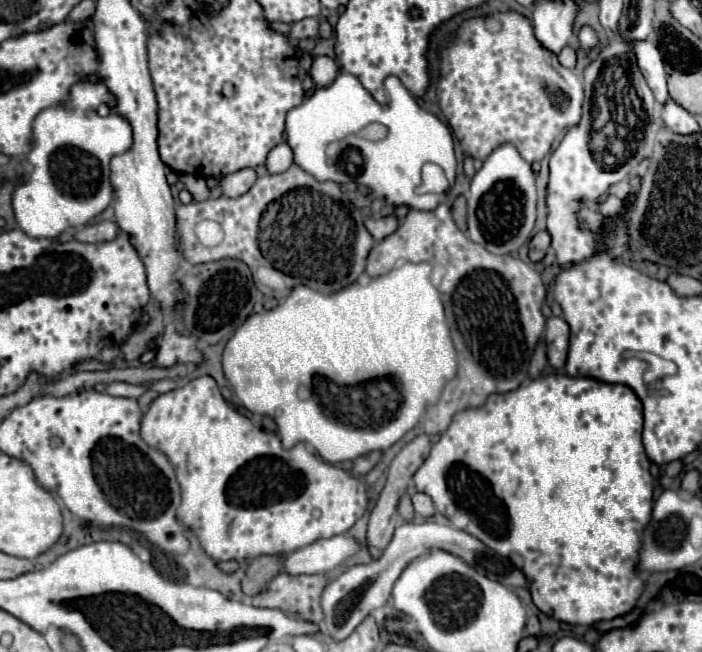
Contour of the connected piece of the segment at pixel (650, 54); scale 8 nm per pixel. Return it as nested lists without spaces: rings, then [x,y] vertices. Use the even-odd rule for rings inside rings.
[[[644,40],[642,44],[634,44],[634,52],[638,56],[638,66],[640,72],[644,74],[648,86],[652,88],[656,100],[660,104],[664,104],[670,96],[668,96],[668,88],[666,88],[666,70],[664,70],[664,62],[662,56],[658,52],[658,48]]]

